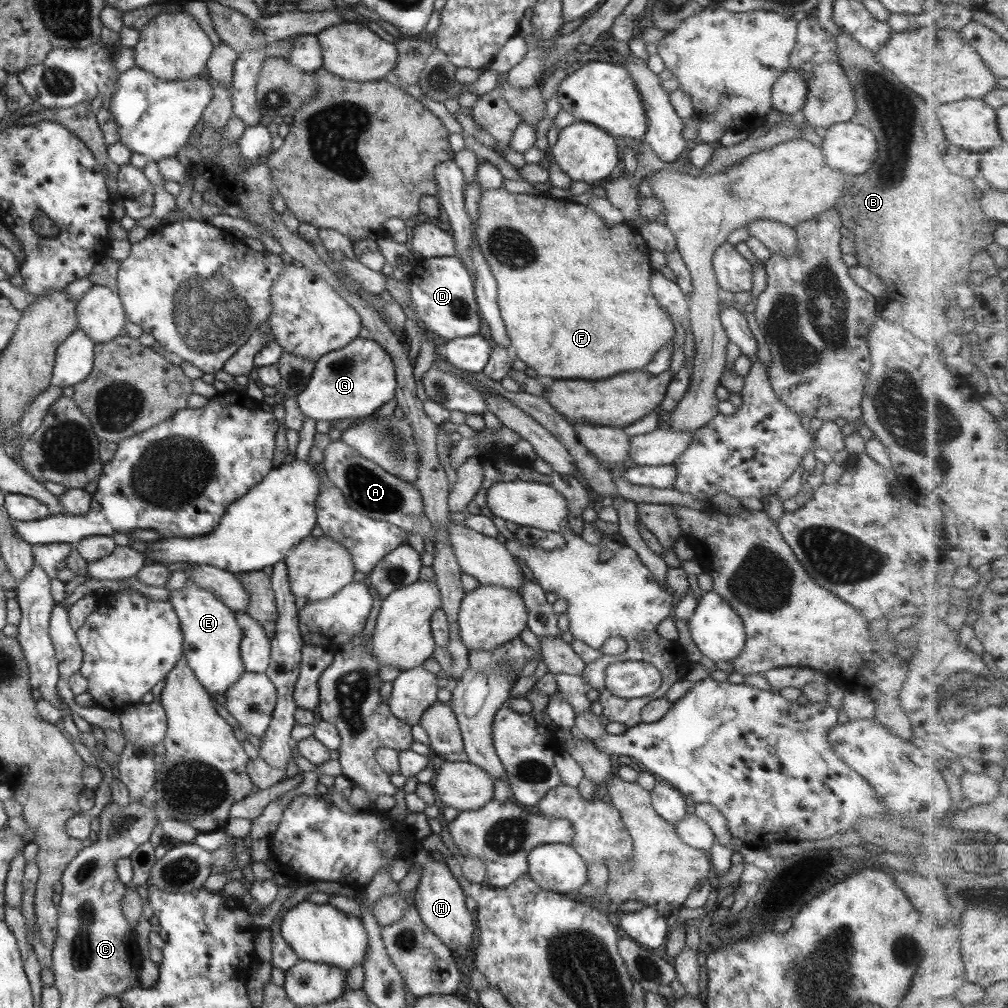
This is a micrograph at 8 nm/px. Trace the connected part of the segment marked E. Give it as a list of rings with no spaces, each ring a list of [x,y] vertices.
[[[189,581],[180,590],[170,592],[168,602],[172,605],[181,628],[182,656],[186,666],[193,671],[209,695],[225,694],[244,671],[239,653],[243,634],[236,624],[234,612],[213,594],[200,590],[195,583]]]

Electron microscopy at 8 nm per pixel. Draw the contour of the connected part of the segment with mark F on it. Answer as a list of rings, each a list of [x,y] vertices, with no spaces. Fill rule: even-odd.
[[[491,189],[483,191],[480,195],[481,198],[479,198],[479,202],[477,202],[477,220],[475,220],[475,235],[478,243],[478,250],[483,254],[483,259],[485,259],[485,263],[487,263],[489,270],[491,270],[491,275],[493,275],[495,282],[497,282],[497,294],[495,294],[495,297],[497,297],[497,306],[499,306],[499,314],[502,323],[504,324],[506,335],[510,340],[511,346],[515,348],[515,356],[513,356],[513,358],[517,358],[517,360],[525,362],[527,367],[533,368],[538,379],[547,381],[555,379],[574,380],[577,378],[581,378],[581,380],[598,380],[610,378],[613,374],[620,374],[621,372],[627,372],[627,370],[642,370],[647,363],[652,362],[655,352],[657,352],[661,346],[665,346],[667,342],[671,341],[671,338],[674,336],[674,327],[673,324],[671,324],[671,319],[667,317],[667,313],[661,309],[651,294],[651,289],[649,288],[649,277],[651,276],[653,269],[649,266],[649,259],[647,259],[650,249],[643,241],[643,238],[639,236],[637,229],[625,225],[623,222],[607,227],[605,223],[603,223],[603,219],[601,219],[597,213],[594,213],[593,210],[589,209],[587,205],[575,205],[561,194],[557,194],[555,197],[547,197],[545,195],[537,194],[515,194],[505,189]]]

